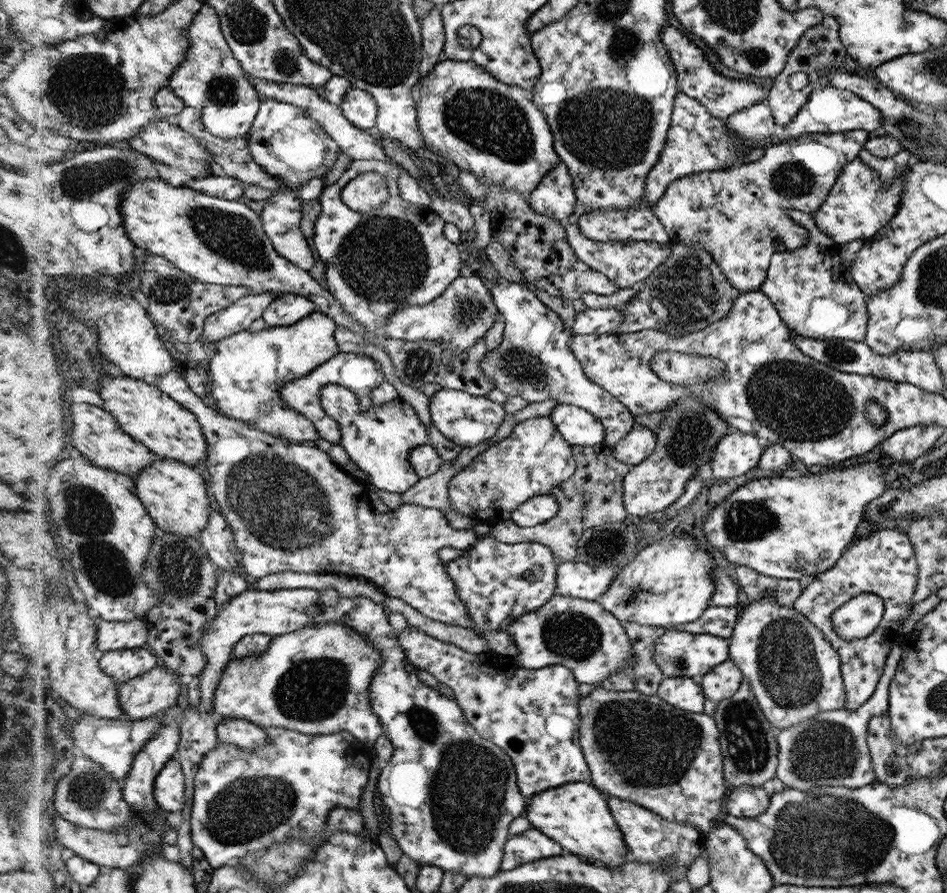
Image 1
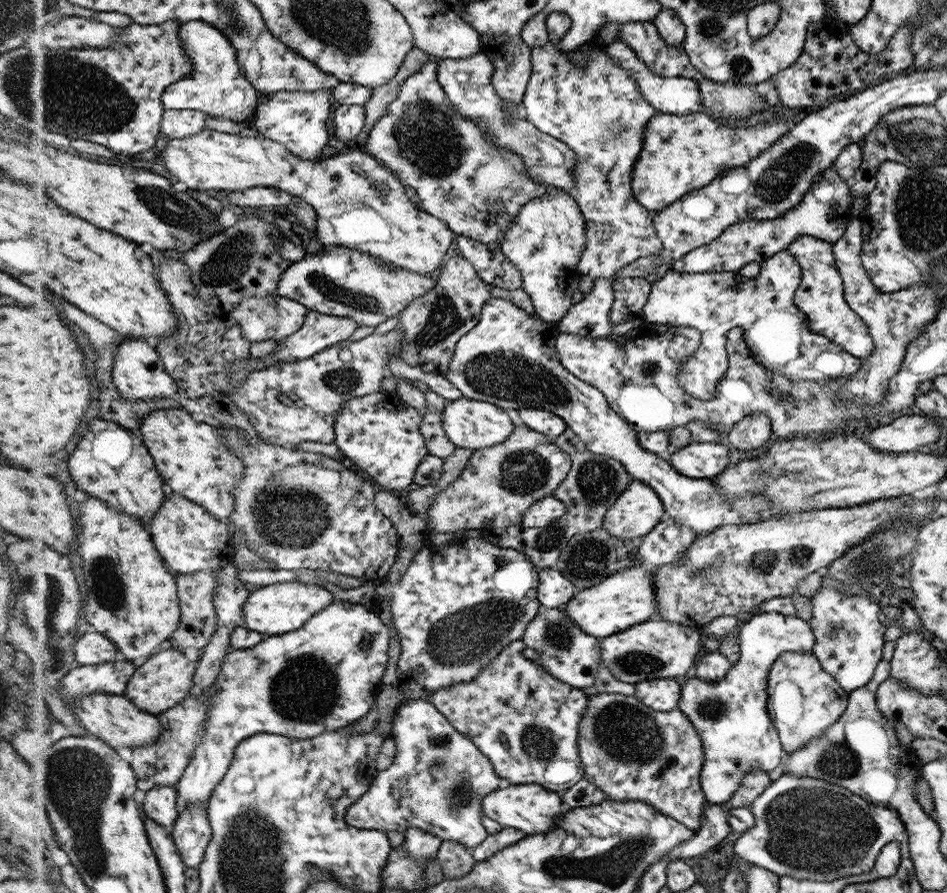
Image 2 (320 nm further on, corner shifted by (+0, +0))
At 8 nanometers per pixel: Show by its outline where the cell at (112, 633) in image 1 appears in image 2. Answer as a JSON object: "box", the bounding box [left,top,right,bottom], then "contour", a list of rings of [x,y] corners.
{"box":[75,633,123,665],"contour":[[[86,633],[75,646],[77,665],[100,665],[120,661],[123,658],[118,645],[105,634]]]}

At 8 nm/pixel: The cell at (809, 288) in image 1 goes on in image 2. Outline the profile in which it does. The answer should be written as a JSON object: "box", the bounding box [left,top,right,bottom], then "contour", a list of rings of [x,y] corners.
{"box":[787,234,875,358],"contour":[[[804,234],[788,245],[787,252],[801,266],[801,285],[798,286],[794,302],[809,320],[810,330],[832,339],[858,358],[868,358],[874,352],[875,344],[868,332],[869,327],[846,304],[844,284],[835,266],[833,244]]]}

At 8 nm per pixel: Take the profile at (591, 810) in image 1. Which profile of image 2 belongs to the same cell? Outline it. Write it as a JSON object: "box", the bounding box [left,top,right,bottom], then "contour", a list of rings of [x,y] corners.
{"box":[482,784,569,835],"contour":[[[504,784],[492,793],[486,794],[482,800],[482,814],[495,820],[503,827],[517,828],[528,835],[544,834],[554,827],[557,820],[568,812],[569,808],[562,803],[562,796],[554,791],[546,790],[537,784],[510,785]]]}

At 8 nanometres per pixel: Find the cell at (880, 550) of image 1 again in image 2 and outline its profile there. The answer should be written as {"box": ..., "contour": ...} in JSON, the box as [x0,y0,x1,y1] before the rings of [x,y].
{"box":[808,587,890,692],"contour":[[[822,587],[812,598],[812,618],[808,620],[815,636],[813,653],[842,688],[852,692],[870,682],[874,669],[885,653],[884,632],[890,620],[868,592],[856,596],[833,587]]]}

